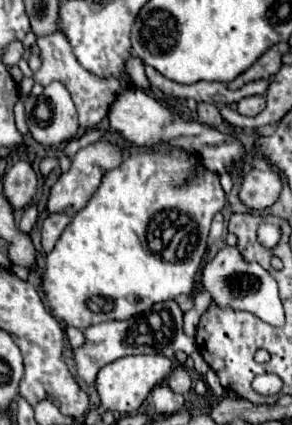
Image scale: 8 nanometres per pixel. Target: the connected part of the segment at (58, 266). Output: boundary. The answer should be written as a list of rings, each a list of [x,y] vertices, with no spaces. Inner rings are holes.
[[[107,117],[101,122],[98,125],[98,129],[103,133],[101,140],[118,145],[123,153],[123,162],[119,167],[115,167],[115,169],[111,169],[103,175],[101,185],[97,187],[97,191],[93,193],[89,203],[67,225],[67,229],[63,231],[63,235],[57,241],[55,249],[51,253],[47,253],[47,257],[45,257],[45,273],[43,273],[43,291],[45,291],[45,301],[47,301],[49,309],[51,309],[51,313],[59,321],[65,321],[67,325],[73,325],[73,327],[79,327],[79,329],[85,329],[85,327],[89,327],[93,323],[111,321],[111,319],[131,319],[137,313],[143,313],[143,311],[151,309],[151,305],[157,303],[157,301],[169,301],[169,299],[175,299],[177,295],[189,295],[193,291],[193,287],[195,287],[195,275],[197,275],[197,271],[201,267],[201,259],[203,259],[203,253],[207,249],[207,237],[209,237],[209,227],[211,227],[213,215],[217,211],[221,211],[223,205],[225,205],[225,193],[223,193],[223,189],[219,185],[219,177],[215,173],[209,173],[209,171],[201,169],[199,175],[193,177],[193,181],[187,183],[187,171],[191,167],[195,167],[195,165],[199,167],[199,158],[195,154],[170,145],[168,145],[168,151],[163,147],[151,149],[135,147],[135,145],[128,144],[116,131],[110,128]]]

